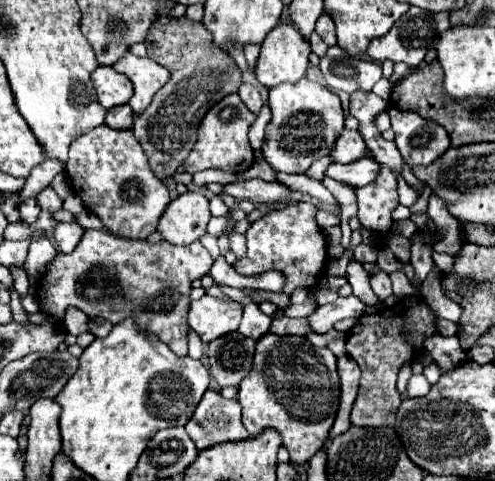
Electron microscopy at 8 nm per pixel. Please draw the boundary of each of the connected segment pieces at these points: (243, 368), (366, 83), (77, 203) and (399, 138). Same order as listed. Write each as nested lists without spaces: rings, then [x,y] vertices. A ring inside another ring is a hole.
[[[238,331],[226,333],[208,343],[210,371],[220,387],[238,387],[238,383],[248,375],[252,369],[254,345],[254,339],[244,337]]]
[[[340,45],[328,47],[326,57],[318,63],[324,81],[332,89],[340,89],[346,93],[352,91],[370,91],[374,83],[382,79],[382,67],[376,61],[364,61],[350,57]]]
[[[70,195],[63,202],[63,209],[70,211],[72,214],[78,214],[85,210],[85,207],[77,195]]]
[[[390,107],[388,113],[392,119],[392,131],[396,133],[394,143],[410,169],[434,163],[450,147],[450,137],[438,123],[396,107]]]

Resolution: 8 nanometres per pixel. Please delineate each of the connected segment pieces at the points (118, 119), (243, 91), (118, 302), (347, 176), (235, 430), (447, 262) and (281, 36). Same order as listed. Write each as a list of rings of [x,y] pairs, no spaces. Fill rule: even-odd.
[[[128,105],[112,107],[106,113],[106,125],[112,129],[128,129],[128,127],[132,127],[132,121],[134,121],[134,115]]]
[[[242,83],[242,87],[238,89],[238,95],[240,95],[240,99],[244,101],[244,105],[246,105],[254,115],[260,113],[260,109],[262,109],[262,99],[260,99],[260,93],[258,93],[252,85]]]
[[[86,229],[76,249],[68,255],[58,253],[40,277],[40,311],[62,321],[68,307],[78,307],[88,317],[104,317],[114,325],[132,317],[140,327],[168,343],[176,355],[186,355],[190,283],[208,273],[212,261],[200,241],[188,247],[176,247],[166,241],[150,245],[146,241],[114,239],[104,231]]]
[[[360,159],[360,163],[348,163],[348,165],[338,165],[332,163],[326,169],[326,175],[330,175],[336,181],[354,185],[354,187],[364,187],[372,183],[380,173],[380,163],[376,159]]]
[[[212,389],[204,393],[192,419],[186,423],[186,431],[198,451],[216,443],[242,441],[248,437],[248,431],[244,431],[240,421],[240,403],[236,399],[224,399]]]
[[[434,251],[434,261],[438,263],[438,267],[440,267],[440,271],[444,273],[444,275],[454,275],[454,257],[452,255],[448,255],[448,253],[436,253]]]
[[[278,23],[262,43],[256,63],[256,77],[264,87],[278,83],[296,83],[306,75],[310,45],[286,23]]]

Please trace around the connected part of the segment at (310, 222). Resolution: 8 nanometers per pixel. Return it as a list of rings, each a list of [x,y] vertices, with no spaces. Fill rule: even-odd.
[[[300,201],[284,209],[266,213],[262,219],[254,221],[246,231],[248,251],[242,259],[234,263],[240,275],[256,275],[268,269],[278,269],[286,275],[284,293],[292,293],[294,287],[302,285],[306,289],[314,287],[318,275],[324,273],[326,265],[326,235],[312,217],[312,203]]]

